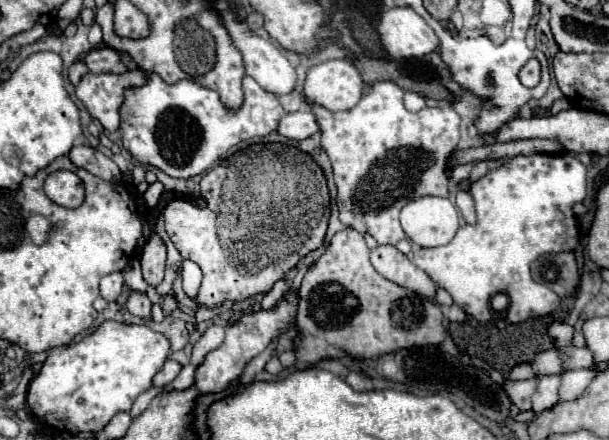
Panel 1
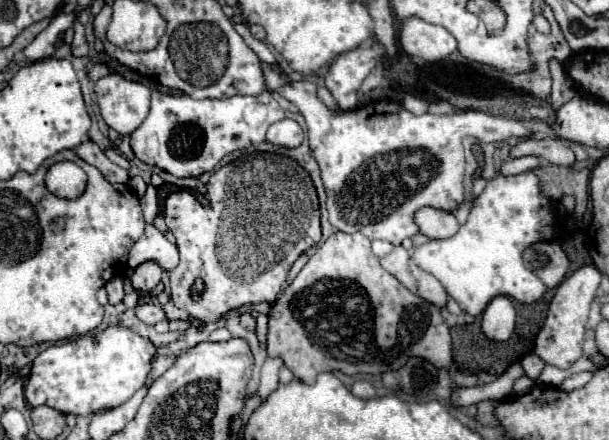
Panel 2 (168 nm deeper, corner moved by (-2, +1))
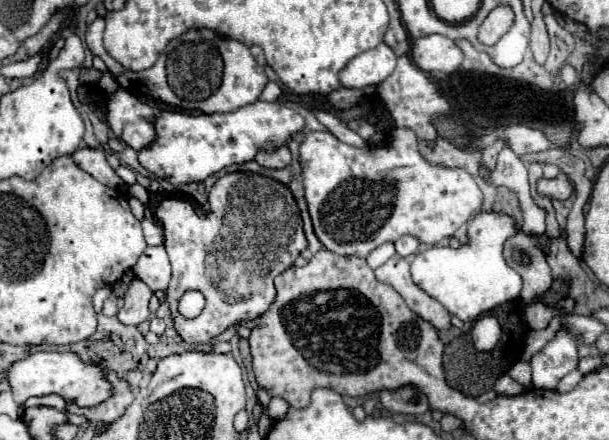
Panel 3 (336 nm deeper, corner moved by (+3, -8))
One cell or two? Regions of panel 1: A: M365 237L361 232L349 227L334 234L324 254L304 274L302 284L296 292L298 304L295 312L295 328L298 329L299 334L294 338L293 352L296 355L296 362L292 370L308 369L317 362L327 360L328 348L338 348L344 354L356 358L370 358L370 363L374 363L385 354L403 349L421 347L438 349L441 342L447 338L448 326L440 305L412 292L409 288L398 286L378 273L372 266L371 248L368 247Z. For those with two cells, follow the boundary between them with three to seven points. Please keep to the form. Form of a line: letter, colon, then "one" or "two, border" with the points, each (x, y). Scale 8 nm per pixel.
A: one

